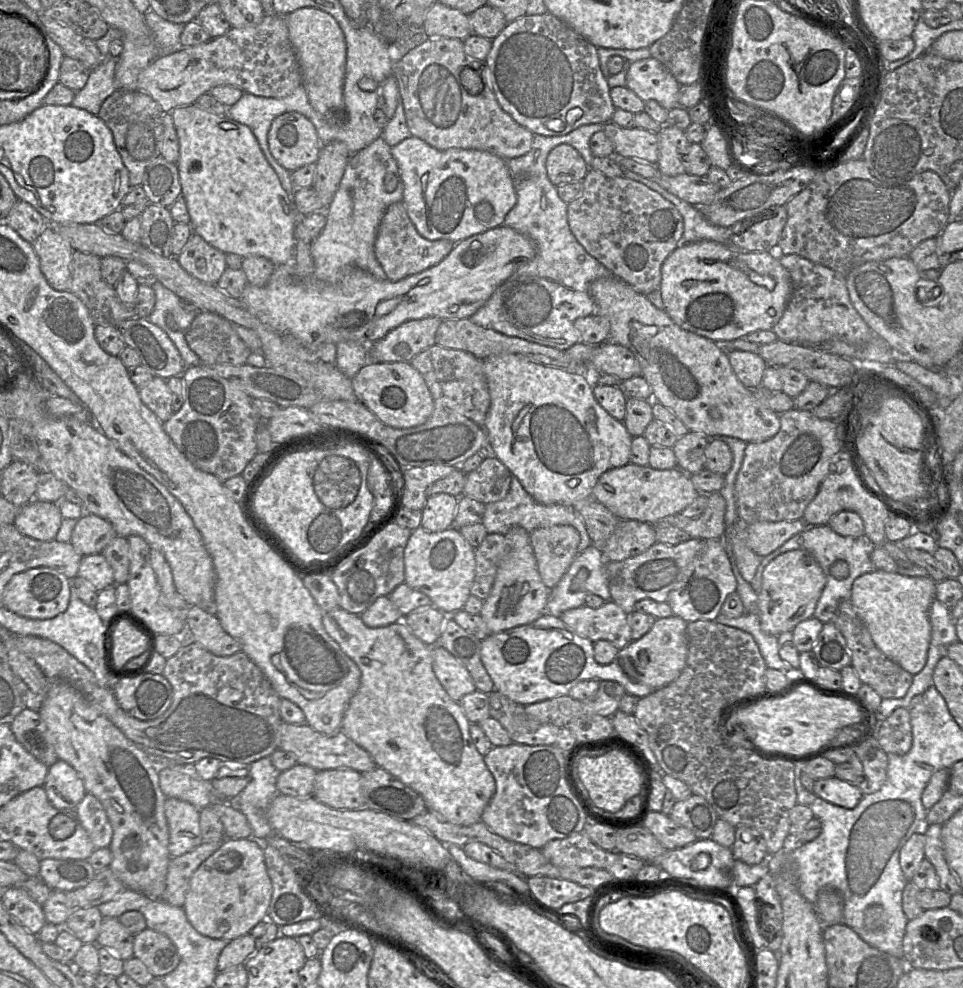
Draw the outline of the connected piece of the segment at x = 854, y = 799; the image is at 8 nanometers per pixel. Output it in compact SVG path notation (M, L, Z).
M837 777L816 780L814 793L819 798L846 809L855 808L863 797L855 784Z

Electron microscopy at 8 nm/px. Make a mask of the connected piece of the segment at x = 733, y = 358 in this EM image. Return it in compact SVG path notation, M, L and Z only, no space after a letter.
M733 350L727 354L735 375L745 387L756 389L761 386L768 365L758 353Z

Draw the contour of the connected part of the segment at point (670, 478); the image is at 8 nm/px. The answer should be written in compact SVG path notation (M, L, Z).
M628 463L603 473L592 491L592 498L607 507L621 520L655 524L659 520L681 513L700 494L690 475L680 468L658 470Z

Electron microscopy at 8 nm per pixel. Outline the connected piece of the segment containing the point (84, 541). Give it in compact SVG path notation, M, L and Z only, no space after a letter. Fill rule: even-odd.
M89 513L77 520L70 543L82 556L99 554L117 536L112 525L105 519Z

